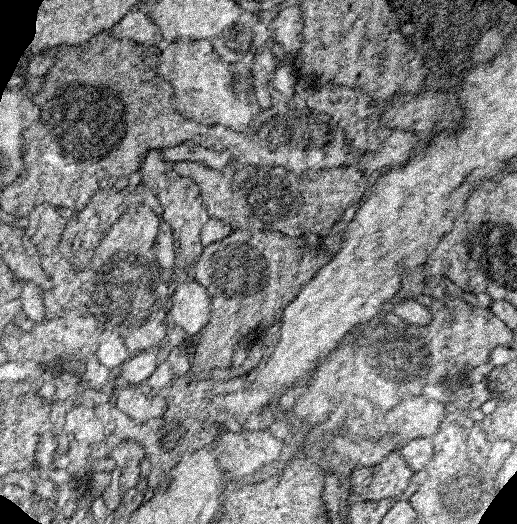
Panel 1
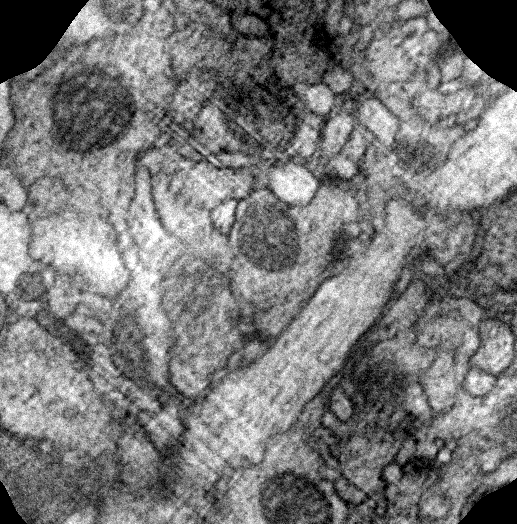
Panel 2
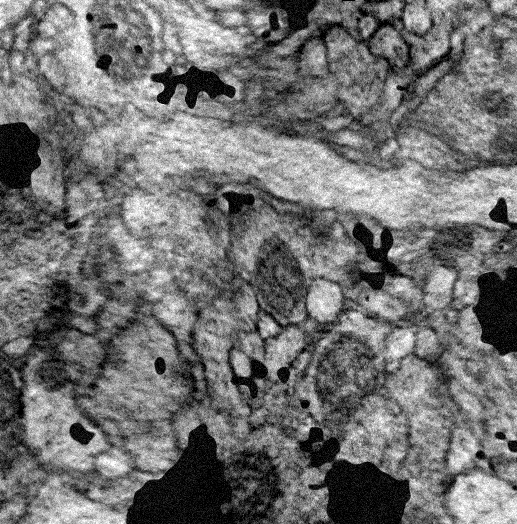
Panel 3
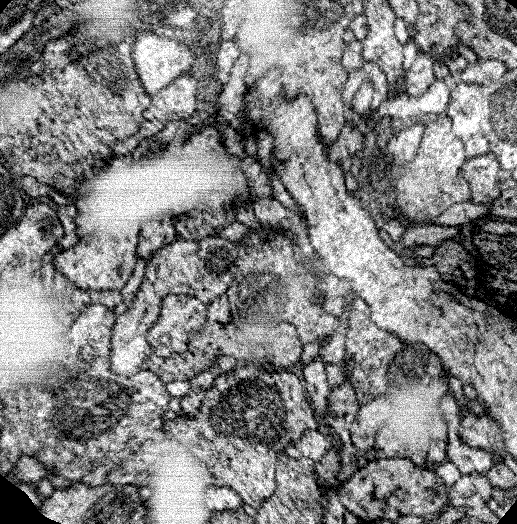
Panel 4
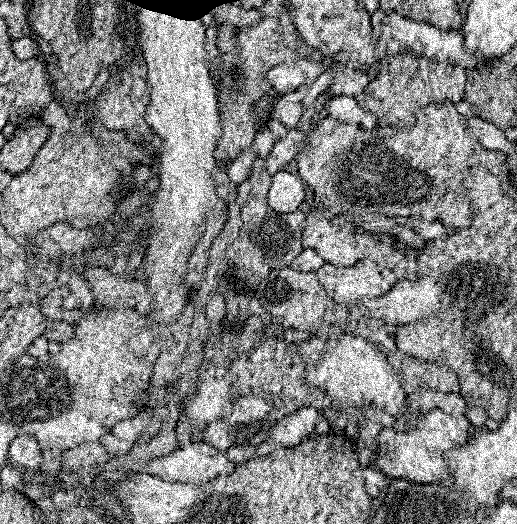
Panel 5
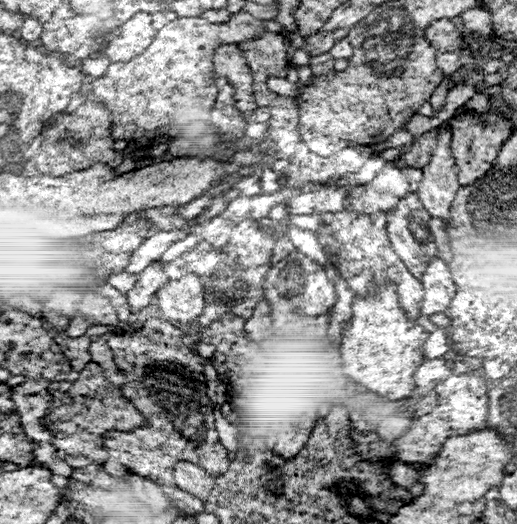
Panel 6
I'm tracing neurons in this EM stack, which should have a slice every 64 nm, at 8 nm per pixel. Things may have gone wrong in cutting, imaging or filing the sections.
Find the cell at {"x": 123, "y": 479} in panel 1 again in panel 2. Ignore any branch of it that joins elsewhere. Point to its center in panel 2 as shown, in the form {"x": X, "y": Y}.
{"x": 457, "y": 102}

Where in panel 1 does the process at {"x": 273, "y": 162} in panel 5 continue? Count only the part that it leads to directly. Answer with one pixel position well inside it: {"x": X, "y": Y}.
{"x": 136, "y": 369}

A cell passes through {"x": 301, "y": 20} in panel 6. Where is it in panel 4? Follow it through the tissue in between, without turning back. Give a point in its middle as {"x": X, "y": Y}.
{"x": 405, "y": 7}

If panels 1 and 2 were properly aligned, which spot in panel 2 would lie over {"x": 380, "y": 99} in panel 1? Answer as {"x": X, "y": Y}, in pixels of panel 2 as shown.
{"x": 110, "y": 414}

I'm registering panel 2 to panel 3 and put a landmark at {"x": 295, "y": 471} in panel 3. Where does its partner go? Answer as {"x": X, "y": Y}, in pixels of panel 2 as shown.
{"x": 147, "y": 82}

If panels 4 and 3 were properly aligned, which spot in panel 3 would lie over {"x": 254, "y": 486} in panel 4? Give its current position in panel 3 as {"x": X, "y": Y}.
{"x": 395, "y": 437}

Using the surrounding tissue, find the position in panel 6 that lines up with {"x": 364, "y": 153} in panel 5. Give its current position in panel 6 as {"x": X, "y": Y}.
{"x": 147, "y": 378}

